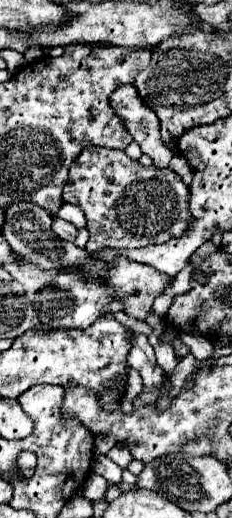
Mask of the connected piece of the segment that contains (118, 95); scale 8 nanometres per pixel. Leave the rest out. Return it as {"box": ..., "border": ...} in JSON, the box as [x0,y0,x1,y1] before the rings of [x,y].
{"box":[111,85,173,168],"border":[[[133,85],[117,87],[111,93],[111,107],[123,119],[129,135],[135,143],[139,143],[141,151],[153,159],[158,168],[169,165],[173,151],[163,147],[159,139],[159,119],[157,115],[139,99],[137,89]]]}

